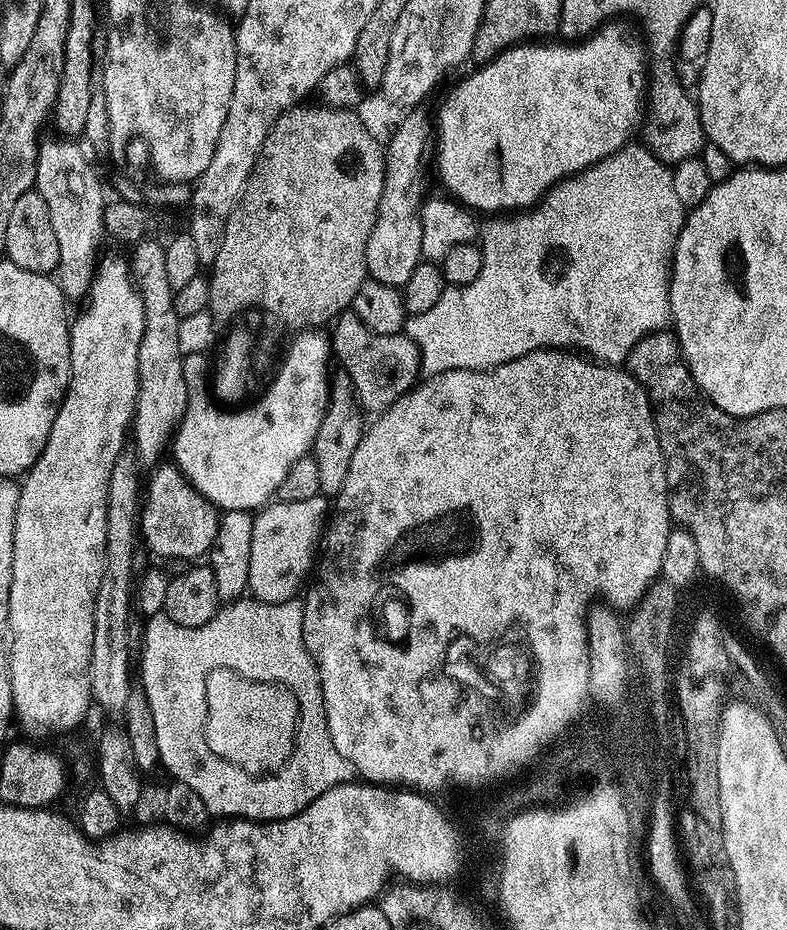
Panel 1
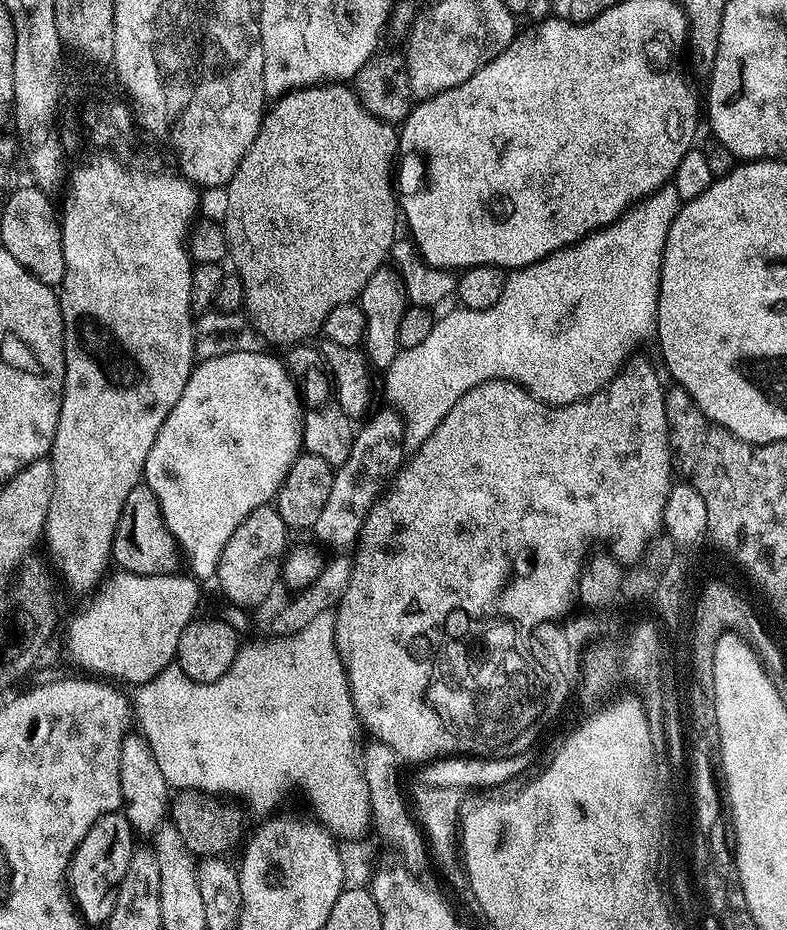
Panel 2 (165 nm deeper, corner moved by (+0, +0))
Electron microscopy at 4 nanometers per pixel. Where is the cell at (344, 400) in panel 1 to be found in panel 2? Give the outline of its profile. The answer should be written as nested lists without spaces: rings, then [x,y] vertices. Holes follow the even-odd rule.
[[[307,343],[297,344],[287,349],[288,356],[286,355],[286,367],[298,381],[298,391],[304,407],[302,448],[309,456],[317,456],[330,465],[339,466],[346,462],[346,458],[350,458],[354,424],[341,410],[340,403],[334,399],[330,373],[324,363],[321,349],[308,347],[312,346]]]

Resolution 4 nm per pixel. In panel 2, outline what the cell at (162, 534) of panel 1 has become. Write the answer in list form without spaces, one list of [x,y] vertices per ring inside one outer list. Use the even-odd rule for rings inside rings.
[[[137,486],[130,490],[122,506],[122,518],[118,518],[116,537],[112,543],[112,564],[119,571],[133,572],[143,576],[167,576],[177,571],[176,563],[181,563],[176,539],[170,534],[158,506],[158,498],[147,486]]]

